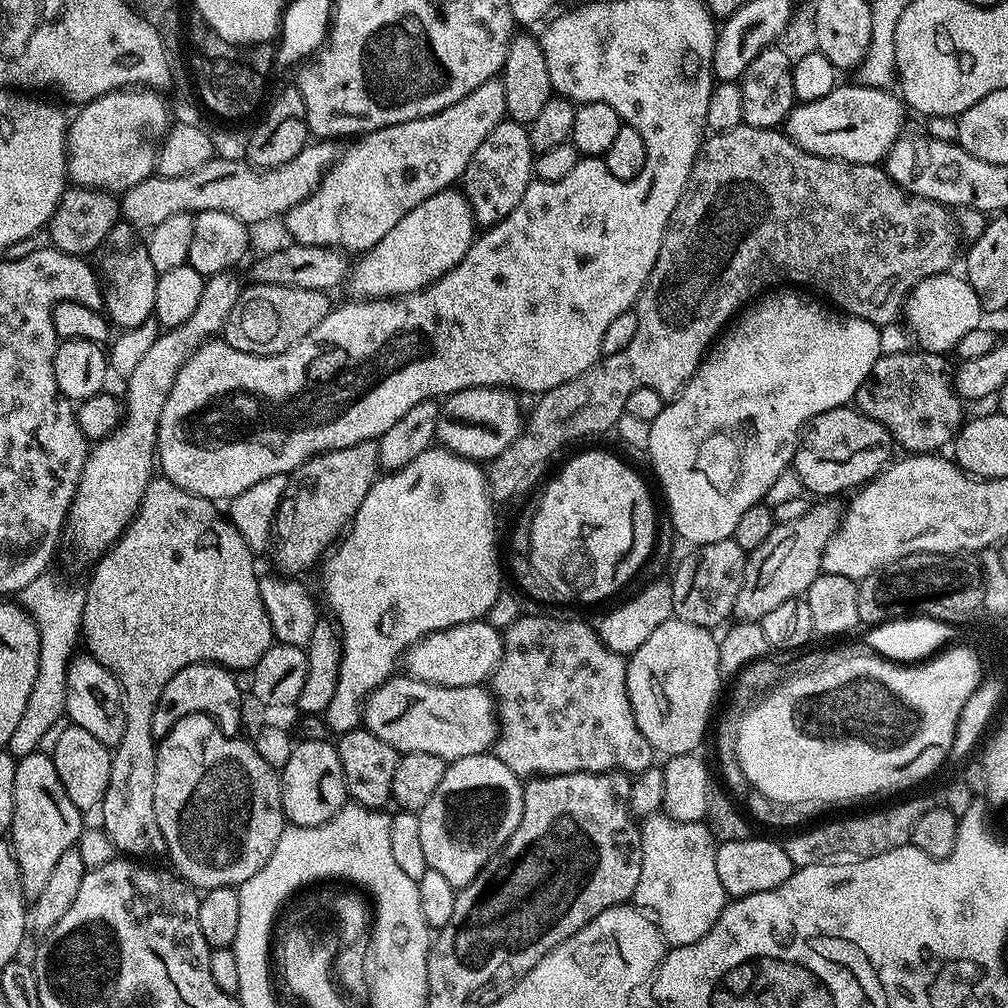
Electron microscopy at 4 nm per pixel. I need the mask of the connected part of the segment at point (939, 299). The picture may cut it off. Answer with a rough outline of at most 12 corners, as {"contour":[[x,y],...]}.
{"contour":[[963,275],[931,276],[902,309],[921,349],[955,349],[981,327]]}

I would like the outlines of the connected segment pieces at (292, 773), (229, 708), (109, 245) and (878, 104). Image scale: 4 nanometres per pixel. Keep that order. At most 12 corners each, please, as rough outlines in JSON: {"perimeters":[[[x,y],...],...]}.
{"perimeters":[[[293,743],[284,818],[318,826],[349,803],[335,743]],[[191,664],[162,690],[152,733],[190,714],[240,736],[244,696],[220,664]],[[123,222],[106,241],[103,311],[117,329],[153,317],[148,245]],[[841,83],[782,128],[815,156],[880,164],[906,127],[895,91]]]}

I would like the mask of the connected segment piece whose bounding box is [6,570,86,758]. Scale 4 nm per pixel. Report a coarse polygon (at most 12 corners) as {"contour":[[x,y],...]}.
{"contour":[[49,570],[18,594],[40,631],[34,690],[6,749],[65,715],[86,588]]}

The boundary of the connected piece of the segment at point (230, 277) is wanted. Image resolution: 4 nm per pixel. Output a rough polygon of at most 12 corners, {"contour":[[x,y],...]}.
{"contour":[[207,277],[182,326],[126,377],[120,426],[89,451],[63,543],[99,560],[154,479],[156,423],[181,366],[242,291]]}

